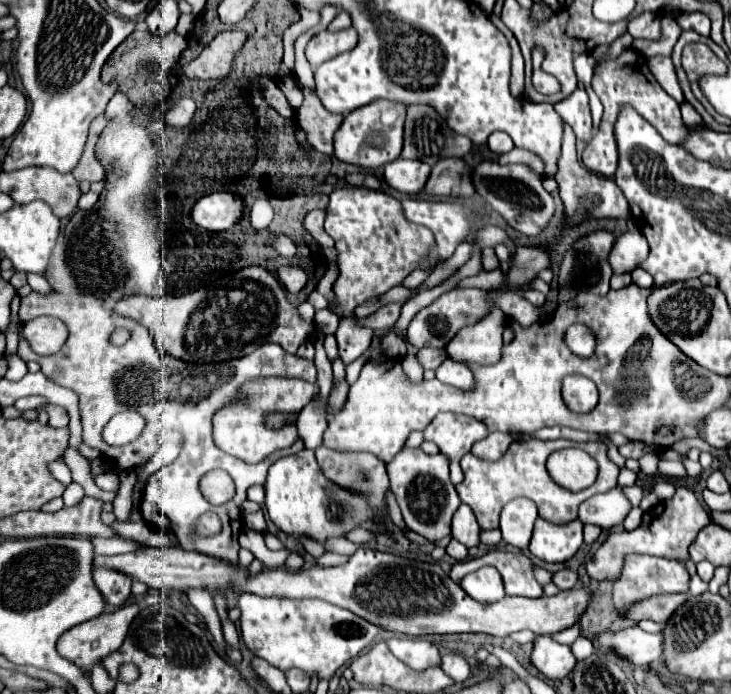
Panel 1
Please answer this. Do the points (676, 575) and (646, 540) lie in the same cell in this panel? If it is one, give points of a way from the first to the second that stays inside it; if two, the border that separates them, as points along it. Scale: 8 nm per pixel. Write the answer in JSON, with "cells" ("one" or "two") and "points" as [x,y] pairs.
{"cells":"two","points":[[614,582],[623,572],[625,559],[634,554],[654,555],[655,557],[678,561],[685,566],[689,577]]}

